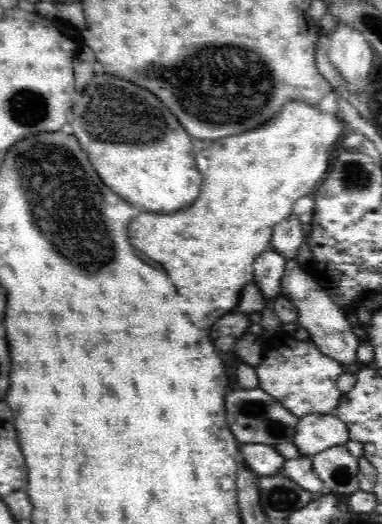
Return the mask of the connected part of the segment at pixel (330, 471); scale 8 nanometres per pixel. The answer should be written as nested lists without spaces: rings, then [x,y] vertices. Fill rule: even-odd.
[[[346,445],[326,448],[310,457],[315,472],[329,492],[344,494],[347,498],[359,490],[358,457],[353,456]]]

